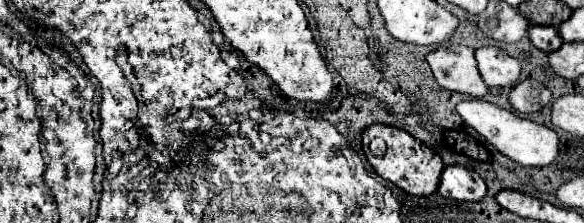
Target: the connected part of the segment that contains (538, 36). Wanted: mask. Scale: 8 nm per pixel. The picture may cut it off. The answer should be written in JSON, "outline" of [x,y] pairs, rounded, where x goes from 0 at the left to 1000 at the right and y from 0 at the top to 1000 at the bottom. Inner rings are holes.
{"outline":[[[914,112],[914,121],[908,121],[908,175],[932,238],[945,238],[945,229],[959,220],[962,193],[966,193],[955,130],[945,121],[945,112],[935,112],[935,121],[932,112]]]}

